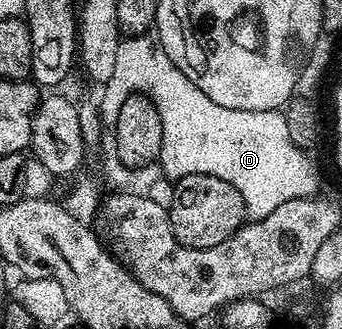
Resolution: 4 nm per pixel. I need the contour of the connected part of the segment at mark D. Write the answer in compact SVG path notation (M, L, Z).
M127 36L120 41L117 48L117 65L113 68L113 76L105 84L104 90L107 90L103 94L104 100L112 102L112 104L129 100L131 94L144 94L146 98L153 100L153 104L161 116L161 122L167 122L167 126L187 126L187 142L195 142L195 146L203 146L203 162L199 162L199 166L203 166L203 174L217 176L229 184L233 184L233 188L237 188L237 192L241 192L241 200L245 200L248 219L264 218L269 216L269 212L273 212L273 208L277 208L277 204L285 204L285 200L293 200L294 198L310 198L318 191L315 189L319 186L319 178L315 175L315 170L311 167L310 160L306 158L308 155L305 153L305 150L295 144L292 137L289 136L286 116L283 112L279 110L249 112L248 110L238 110L237 108L221 108L221 104L213 104L213 100L209 100L209 96L205 96L205 92L201 92L201 88L197 88L197 84L193 84L193 80L189 80L185 76L185 72L181 72L181 68L177 68L177 64L173 64L173 60L169 60L165 48L159 45L154 37Z

